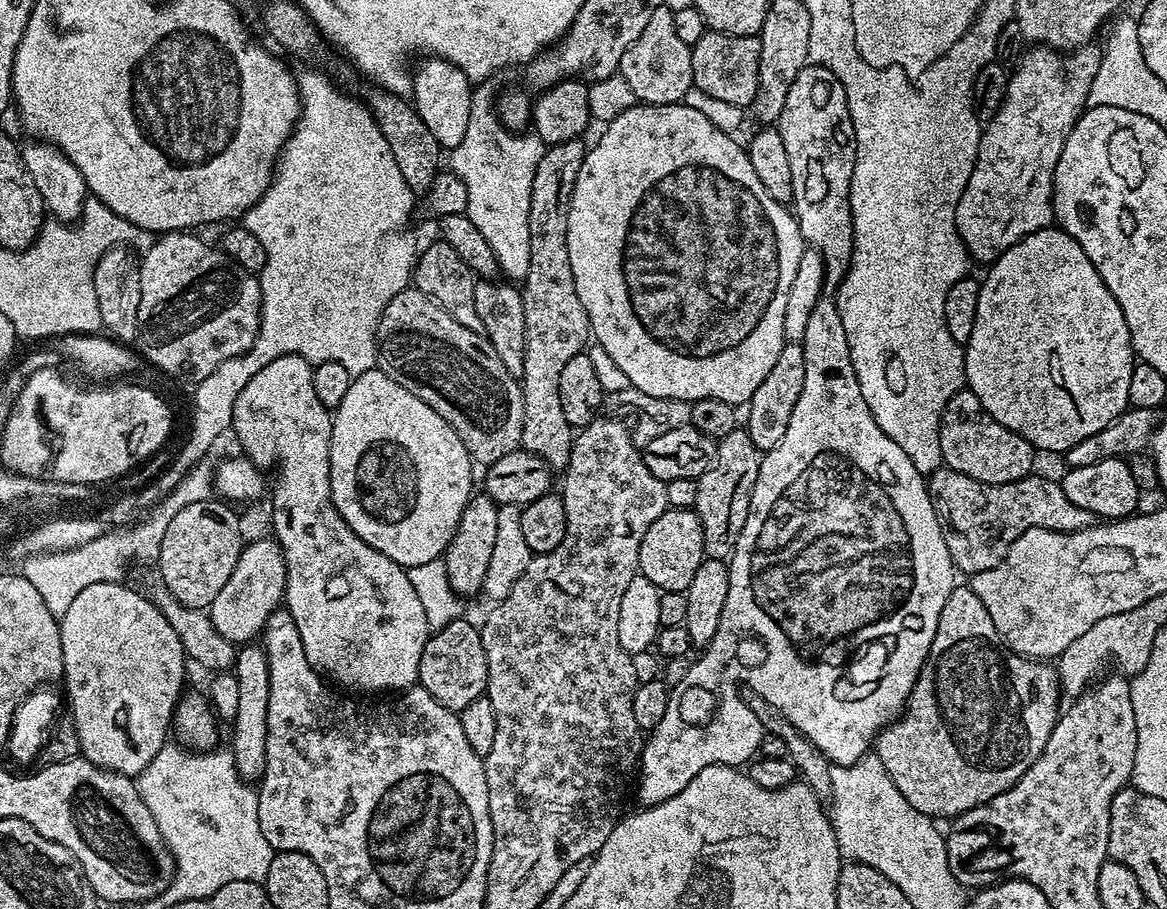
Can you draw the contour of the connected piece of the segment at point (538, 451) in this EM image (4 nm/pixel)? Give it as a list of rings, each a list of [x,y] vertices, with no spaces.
[[[578,139],[545,147],[537,170],[534,171],[533,188],[530,190],[530,270],[522,281],[522,295],[526,310],[526,358],[524,375],[518,380],[524,403],[520,448],[542,458],[542,462],[546,462],[553,470],[567,468],[574,439],[573,426],[570,422],[566,422],[566,413],[562,410],[562,398],[558,394],[558,378],[562,378],[562,369],[566,367],[566,362],[570,362],[570,358],[585,351],[584,343],[590,340],[588,315],[582,306],[582,298],[578,298],[578,290],[574,286],[574,270],[570,270],[570,250],[566,242],[574,182],[578,178],[578,170],[582,166],[586,151],[584,143],[583,139]]]

